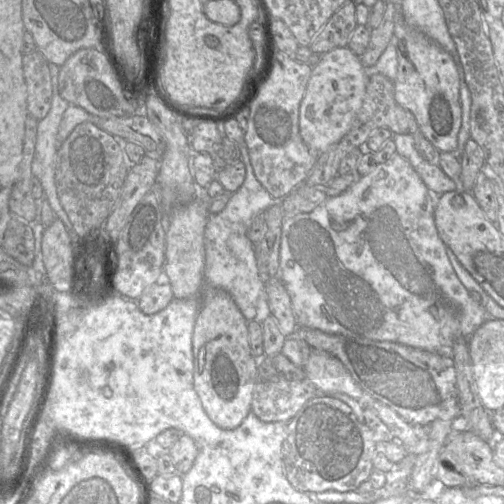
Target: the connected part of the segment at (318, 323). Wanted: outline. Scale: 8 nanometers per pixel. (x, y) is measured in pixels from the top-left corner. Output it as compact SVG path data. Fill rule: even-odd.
M395 153L386 162L376 165L371 172L360 177L345 192L338 196L328 197L323 204L313 211L294 216L284 215L279 255L279 277L290 295L298 326L305 326L330 334L394 342L435 353L449 354L454 342L459 337L469 338L486 320L493 319L488 316L481 305L481 301L471 299L470 291L460 282L449 261L446 245L438 234L434 220L437 195L430 192L410 163Z

